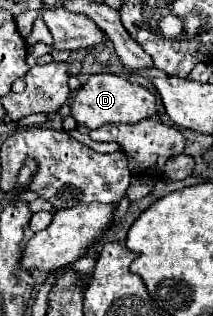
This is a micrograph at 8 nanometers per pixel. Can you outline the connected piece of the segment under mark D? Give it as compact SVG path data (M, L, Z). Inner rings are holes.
M94 74L88 78L88 84L84 84L74 96L72 96L72 116L78 124L84 124L88 128L98 128L108 122L116 124L136 124L144 118L150 118L158 112L156 98L150 90L146 90L140 84L134 84L122 76L116 74Z

